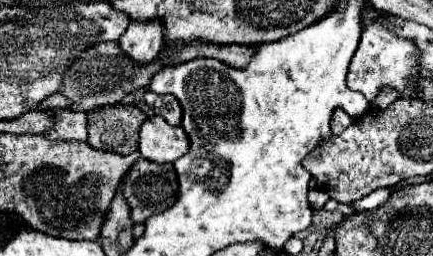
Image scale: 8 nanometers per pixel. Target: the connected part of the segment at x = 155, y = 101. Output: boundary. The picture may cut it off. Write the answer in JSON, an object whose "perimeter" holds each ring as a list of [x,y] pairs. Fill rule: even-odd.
{"perimeter":[[[146,91],[144,99],[154,109],[156,115],[164,117],[170,125],[180,125],[180,121],[182,121],[182,109],[180,109],[178,99],[174,99],[172,95],[154,95],[150,91]]]}

